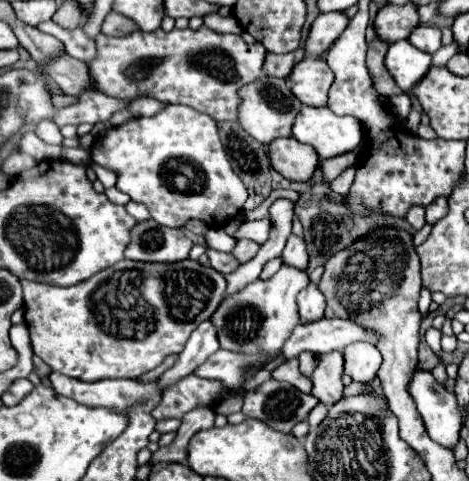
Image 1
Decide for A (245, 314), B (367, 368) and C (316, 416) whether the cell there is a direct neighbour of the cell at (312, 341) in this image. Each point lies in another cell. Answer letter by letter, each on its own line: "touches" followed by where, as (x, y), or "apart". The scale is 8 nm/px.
A: touches (288, 338)
B: touches (360, 341)
C: apart

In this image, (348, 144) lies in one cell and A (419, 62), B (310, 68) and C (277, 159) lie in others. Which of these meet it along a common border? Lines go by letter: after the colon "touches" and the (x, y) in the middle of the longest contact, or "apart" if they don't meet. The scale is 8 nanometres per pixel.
A: apart
B: touches (313, 105)
C: touches (307, 144)

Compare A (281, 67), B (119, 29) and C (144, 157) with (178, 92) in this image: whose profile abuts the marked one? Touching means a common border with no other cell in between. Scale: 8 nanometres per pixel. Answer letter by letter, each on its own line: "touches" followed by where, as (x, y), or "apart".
A: touches (263, 62)
B: touches (118, 36)
C: touches (194, 109)

